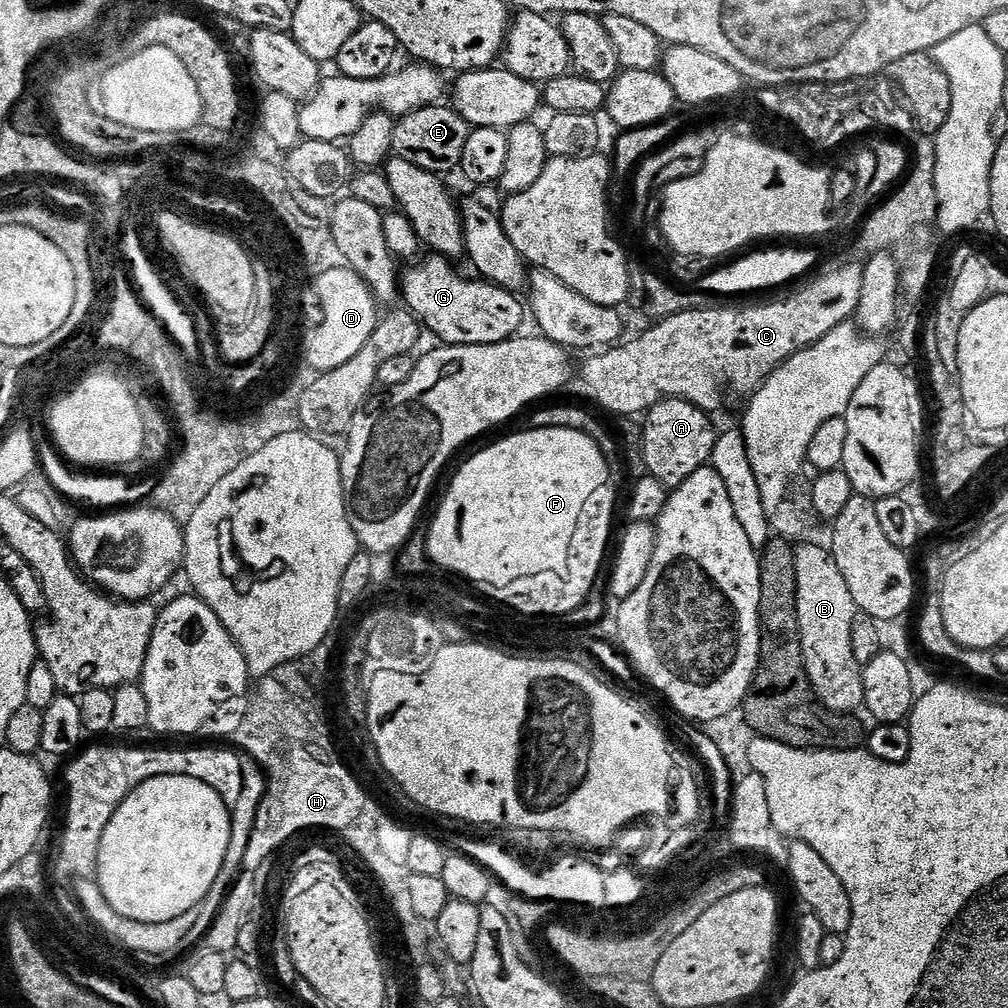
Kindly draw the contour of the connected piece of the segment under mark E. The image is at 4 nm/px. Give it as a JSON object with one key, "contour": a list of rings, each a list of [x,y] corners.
{"contour":[[[443,103],[430,104],[427,108],[407,112],[395,121],[391,151],[422,170],[437,174],[457,171],[469,131],[470,125],[457,114],[455,108]]]}

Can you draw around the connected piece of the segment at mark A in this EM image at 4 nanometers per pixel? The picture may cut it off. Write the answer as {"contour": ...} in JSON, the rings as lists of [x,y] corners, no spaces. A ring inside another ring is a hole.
{"contour":[[[666,399],[659,400],[657,404],[648,409],[644,420],[644,464],[647,475],[650,475],[663,484],[665,489],[671,490],[682,486],[694,470],[705,467],[712,459],[712,451],[716,445],[718,428],[712,425],[713,417],[688,400]]]}

